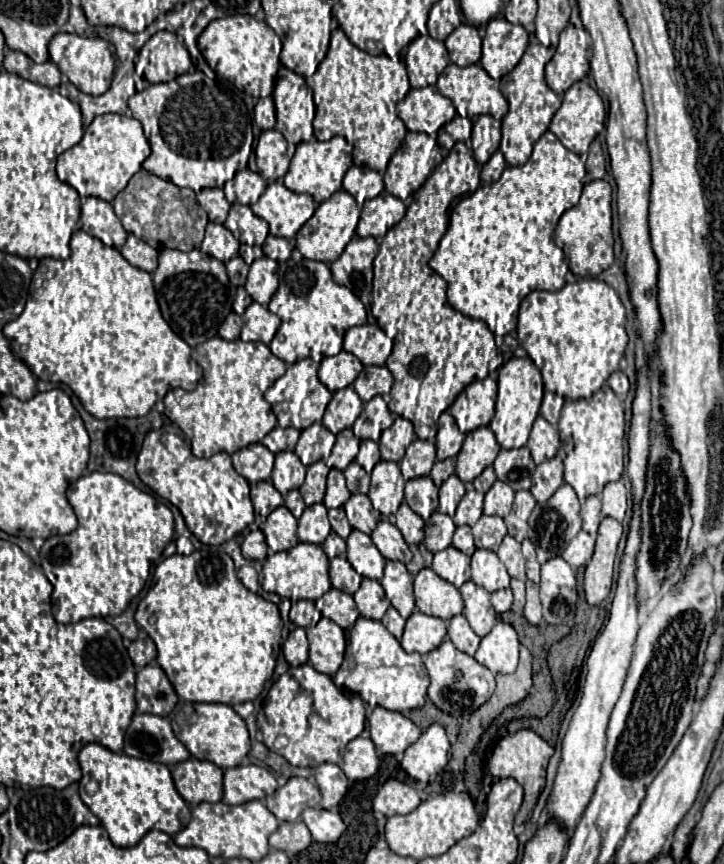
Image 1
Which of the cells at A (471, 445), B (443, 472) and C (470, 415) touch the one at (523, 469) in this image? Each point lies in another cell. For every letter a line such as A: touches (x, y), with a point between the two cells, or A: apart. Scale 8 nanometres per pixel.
A: touches (496, 457)
B: apart
C: apart

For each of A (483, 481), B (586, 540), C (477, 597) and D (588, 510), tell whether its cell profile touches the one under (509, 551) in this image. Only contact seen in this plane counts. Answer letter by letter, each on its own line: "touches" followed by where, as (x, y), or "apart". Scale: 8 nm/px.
A: apart
B: apart
C: apart
D: apart

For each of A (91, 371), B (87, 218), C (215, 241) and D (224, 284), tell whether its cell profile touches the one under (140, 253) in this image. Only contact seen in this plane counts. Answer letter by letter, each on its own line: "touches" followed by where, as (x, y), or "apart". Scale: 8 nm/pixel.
A: touches (131, 264)
B: touches (125, 241)
C: apart
D: touches (158, 262)

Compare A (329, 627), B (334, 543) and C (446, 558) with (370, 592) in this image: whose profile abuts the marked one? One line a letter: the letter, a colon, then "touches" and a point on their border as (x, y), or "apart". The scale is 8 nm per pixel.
A: apart
B: apart
C: apart

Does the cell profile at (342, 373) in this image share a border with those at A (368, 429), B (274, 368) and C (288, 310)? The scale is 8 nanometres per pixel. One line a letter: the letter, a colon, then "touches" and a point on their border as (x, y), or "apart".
A: apart
B: apart
C: touches (330, 356)

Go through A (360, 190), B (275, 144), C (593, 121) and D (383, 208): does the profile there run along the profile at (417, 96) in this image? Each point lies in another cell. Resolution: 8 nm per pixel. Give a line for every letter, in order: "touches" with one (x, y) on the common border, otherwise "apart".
A: apart
B: apart
C: apart
D: apart

